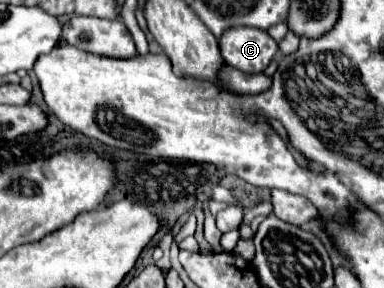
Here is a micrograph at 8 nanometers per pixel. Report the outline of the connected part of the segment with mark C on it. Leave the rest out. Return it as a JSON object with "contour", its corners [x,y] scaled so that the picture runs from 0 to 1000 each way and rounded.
{"contour":[[[633,87],[591,101],[570,128],[570,170],[581,212],[633,253],[680,253],[727,177],[695,108]]]}

